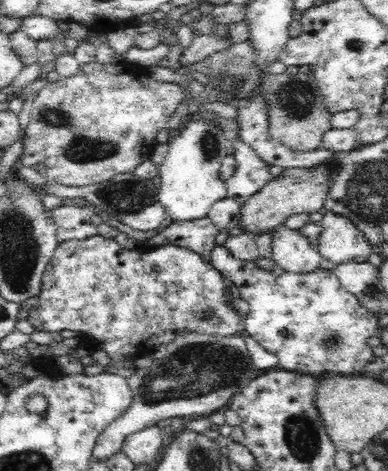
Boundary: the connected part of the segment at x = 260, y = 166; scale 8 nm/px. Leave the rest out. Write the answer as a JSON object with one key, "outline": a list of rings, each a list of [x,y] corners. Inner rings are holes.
{"outline":[[[239,136],[232,144],[236,168],[233,176],[230,176],[226,182],[226,198],[235,200],[242,206],[274,177],[271,175],[270,165],[264,162],[253,148],[243,143]]]}

